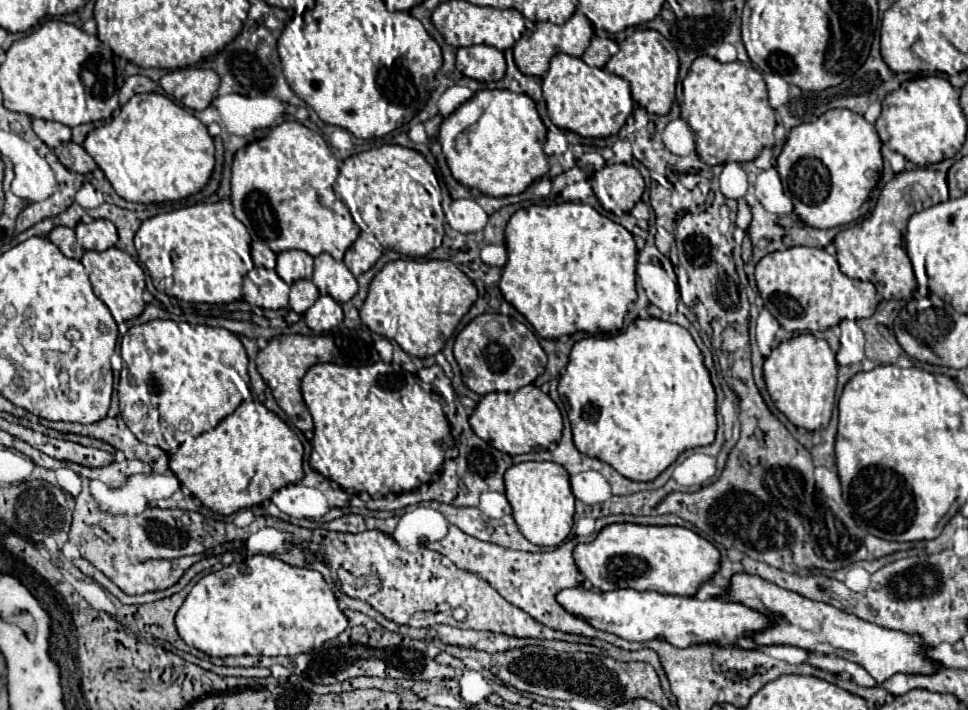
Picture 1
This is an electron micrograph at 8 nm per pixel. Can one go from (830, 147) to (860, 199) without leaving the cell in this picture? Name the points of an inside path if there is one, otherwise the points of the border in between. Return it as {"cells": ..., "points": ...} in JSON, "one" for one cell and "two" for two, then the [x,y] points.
{"cells":"one","points":[[841,182]]}

